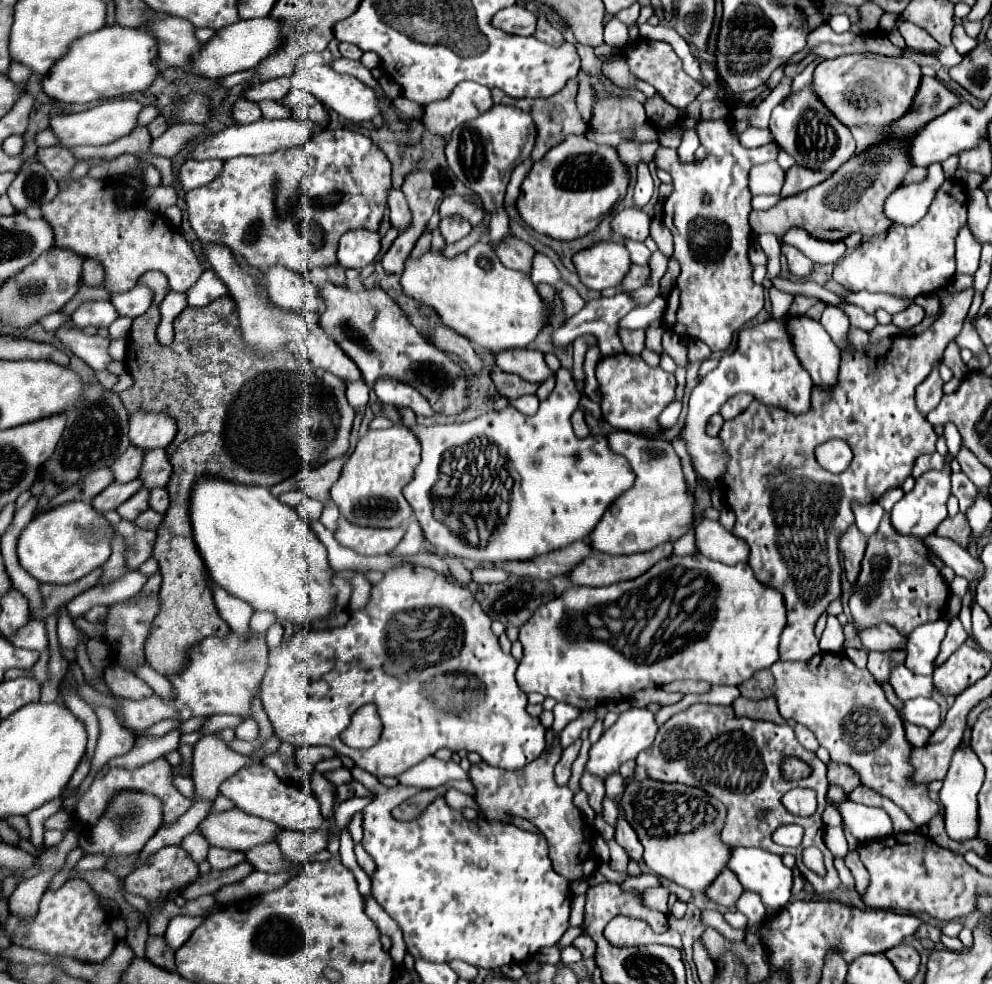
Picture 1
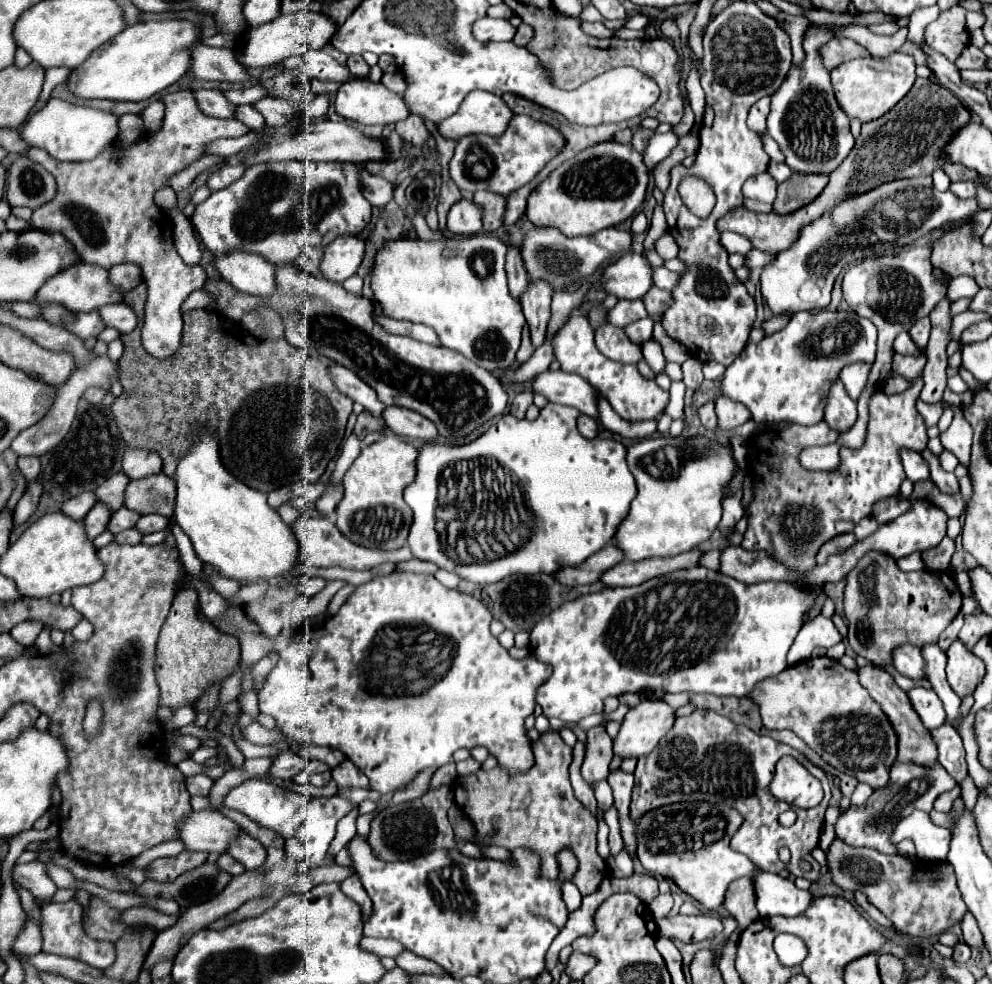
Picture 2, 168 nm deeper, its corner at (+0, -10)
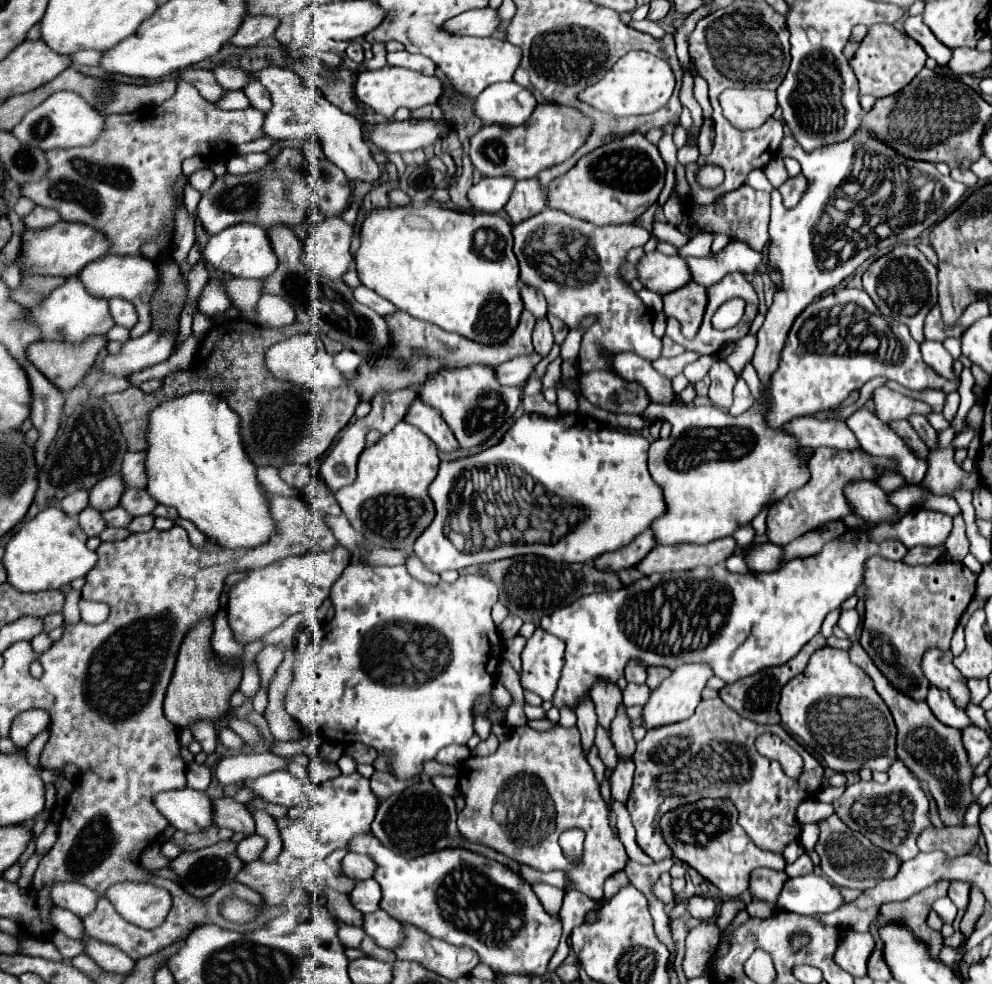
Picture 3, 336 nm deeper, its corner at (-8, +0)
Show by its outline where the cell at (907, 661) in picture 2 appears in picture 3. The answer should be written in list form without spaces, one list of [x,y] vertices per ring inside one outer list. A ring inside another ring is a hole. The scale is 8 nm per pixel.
[[[930,649],[924,653],[922,669],[932,685],[948,691],[952,701],[956,701],[958,709],[966,711],[966,707],[970,705],[970,689],[964,675],[952,665],[952,659],[954,655],[950,651]]]

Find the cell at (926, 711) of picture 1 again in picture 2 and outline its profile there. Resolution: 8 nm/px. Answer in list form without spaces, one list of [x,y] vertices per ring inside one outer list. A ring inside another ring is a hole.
[[[944,723],[944,725],[936,727],[936,731],[930,731],[930,735],[938,747],[940,763],[944,765],[944,769],[956,781],[964,779],[968,769],[966,769],[966,761],[964,761],[964,745],[962,745],[958,731],[950,723]]]

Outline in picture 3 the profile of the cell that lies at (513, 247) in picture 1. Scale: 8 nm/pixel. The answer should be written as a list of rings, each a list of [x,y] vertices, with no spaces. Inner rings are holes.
[[[546,319],[536,321],[536,327],[534,327],[534,351],[540,353],[540,357],[544,359],[550,353],[552,345],[554,345],[554,339],[552,339],[552,331],[550,331],[550,323]]]

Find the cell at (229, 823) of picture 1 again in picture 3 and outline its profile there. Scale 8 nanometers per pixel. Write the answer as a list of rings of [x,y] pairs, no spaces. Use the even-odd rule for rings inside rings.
[[[190,787],[162,791],[154,795],[154,805],[178,831],[196,833],[214,825],[210,797],[202,791]]]

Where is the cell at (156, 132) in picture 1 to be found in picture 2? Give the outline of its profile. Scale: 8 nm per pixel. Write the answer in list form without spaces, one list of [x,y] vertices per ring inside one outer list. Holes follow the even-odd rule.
[[[156,101],[152,105],[148,105],[142,113],[142,119],[144,119],[144,127],[146,127],[146,133],[156,133],[160,127],[162,127],[162,119],[164,119],[164,103],[162,101]]]

